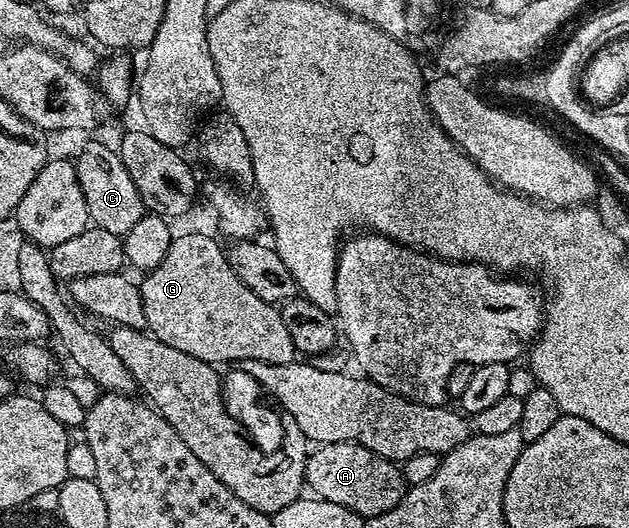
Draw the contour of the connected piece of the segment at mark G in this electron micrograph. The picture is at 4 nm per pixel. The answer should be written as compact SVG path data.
M201 231L178 234L167 249L167 257L163 257L157 268L142 279L145 280L140 280L139 286L143 297L145 327L149 334L163 341L163 345L171 345L183 353L191 353L191 357L199 357L199 361L214 365L240 365L243 361L263 361L271 365L294 362L292 338L283 325L278 308L263 301L263 297L255 297L255 293L251 293L251 289L247 289L247 285L235 277L235 269L231 269L226 248L220 247L211 236Z

